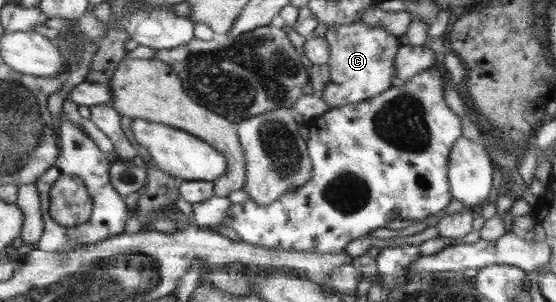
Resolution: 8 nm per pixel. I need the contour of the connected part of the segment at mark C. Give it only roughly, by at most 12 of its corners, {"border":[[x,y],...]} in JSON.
{"border":[[362,21],[329,25],[330,80],[340,108],[383,93],[399,37]]}

